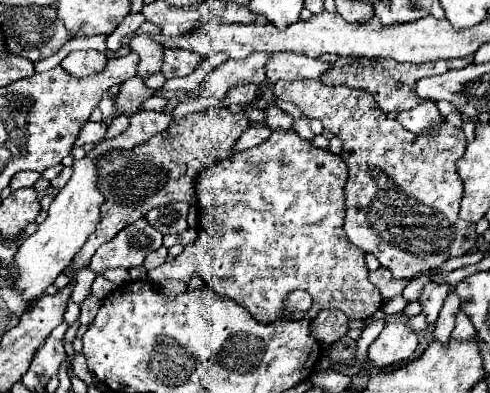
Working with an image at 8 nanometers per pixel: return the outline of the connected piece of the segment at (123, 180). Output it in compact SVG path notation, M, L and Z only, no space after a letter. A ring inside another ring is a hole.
M222 107L218 111L210 109L170 121L170 125L162 133L156 133L134 149L114 149L112 153L106 153L96 163L98 187L104 195L104 203L100 207L102 219L96 225L96 231L88 237L86 245L72 259L70 269L88 267L90 257L100 245L108 243L120 229L124 229L132 221L142 219L150 209L162 207L170 201L194 203L192 183L196 173L230 157L232 145L248 129L248 125L250 123L244 113L232 113L228 107Z

